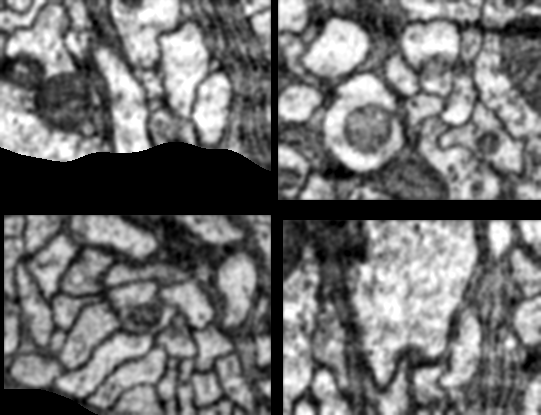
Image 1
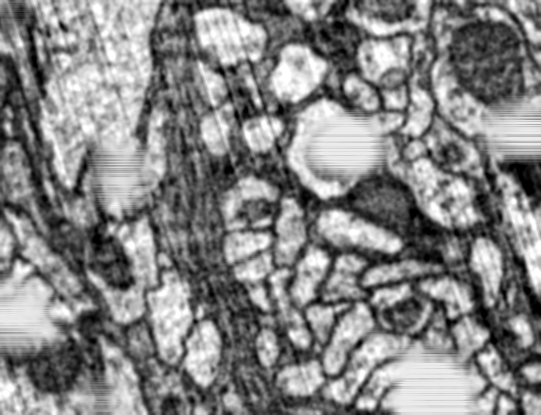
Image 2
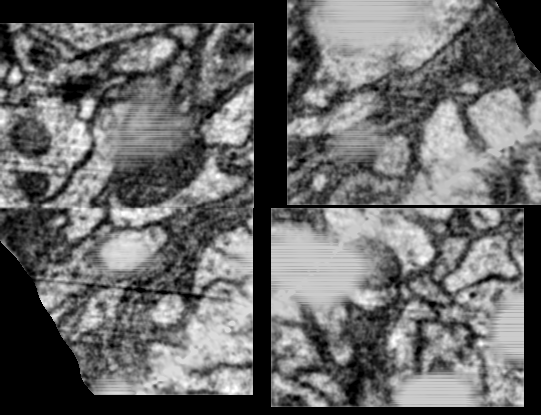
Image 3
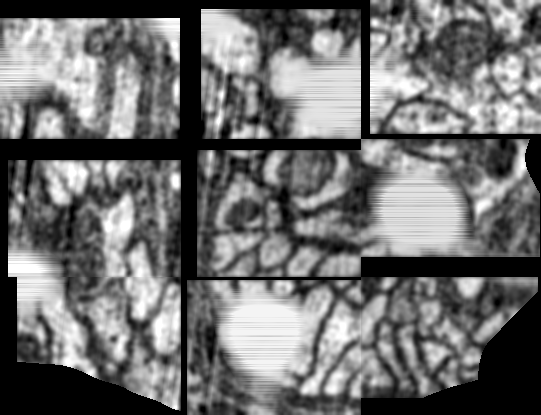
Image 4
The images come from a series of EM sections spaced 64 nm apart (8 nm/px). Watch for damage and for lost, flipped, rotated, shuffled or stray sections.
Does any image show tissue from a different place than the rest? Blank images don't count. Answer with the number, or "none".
none

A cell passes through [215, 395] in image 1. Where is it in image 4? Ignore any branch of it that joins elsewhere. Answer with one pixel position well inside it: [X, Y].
[434, 353]

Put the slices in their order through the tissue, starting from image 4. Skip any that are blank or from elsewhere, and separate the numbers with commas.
4, 3, 2, 1

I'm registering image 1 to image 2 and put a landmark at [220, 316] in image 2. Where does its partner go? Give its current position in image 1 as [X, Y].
[237, 65]

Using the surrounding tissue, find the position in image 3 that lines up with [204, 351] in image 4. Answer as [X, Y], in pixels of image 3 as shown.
[143, 296]

